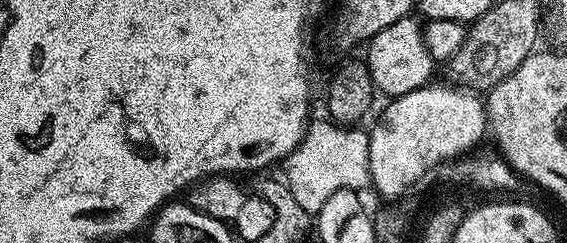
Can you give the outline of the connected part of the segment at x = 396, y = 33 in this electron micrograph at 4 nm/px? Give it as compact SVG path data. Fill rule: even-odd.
M407 16L396 20L396 24L388 24L388 28L370 39L370 51L364 55L364 61L370 67L375 91L382 93L383 90L386 96L397 96L418 90L431 81L430 73L436 69L436 63L430 55L428 44L425 43L423 23L415 18Z

